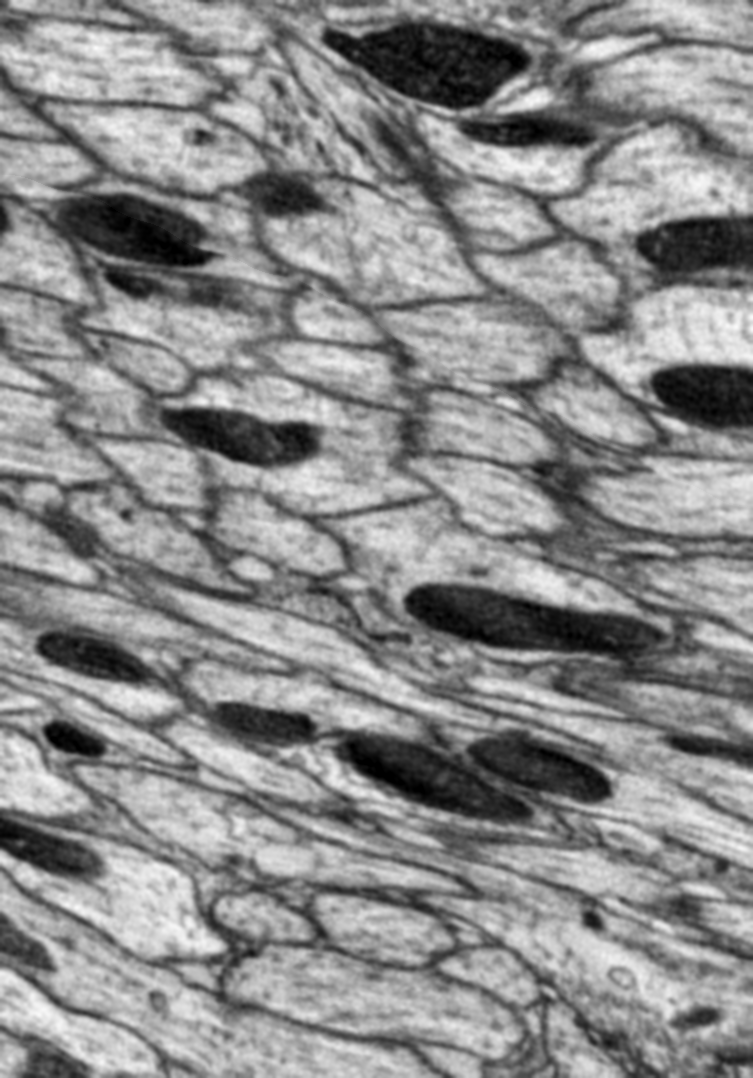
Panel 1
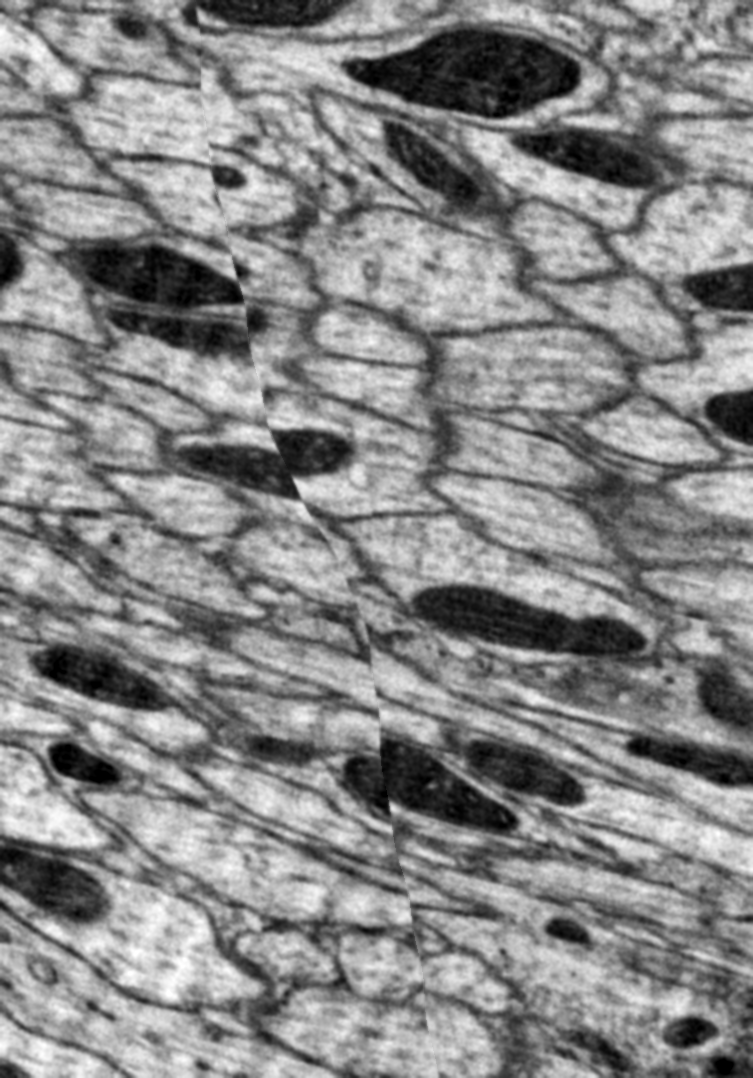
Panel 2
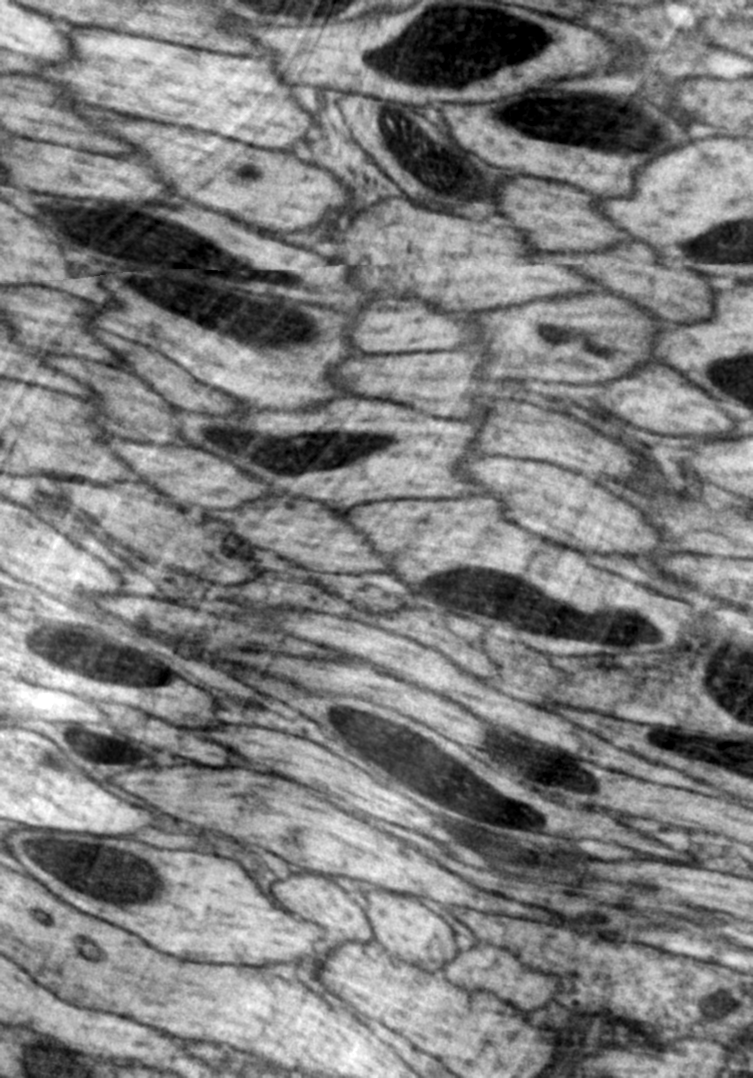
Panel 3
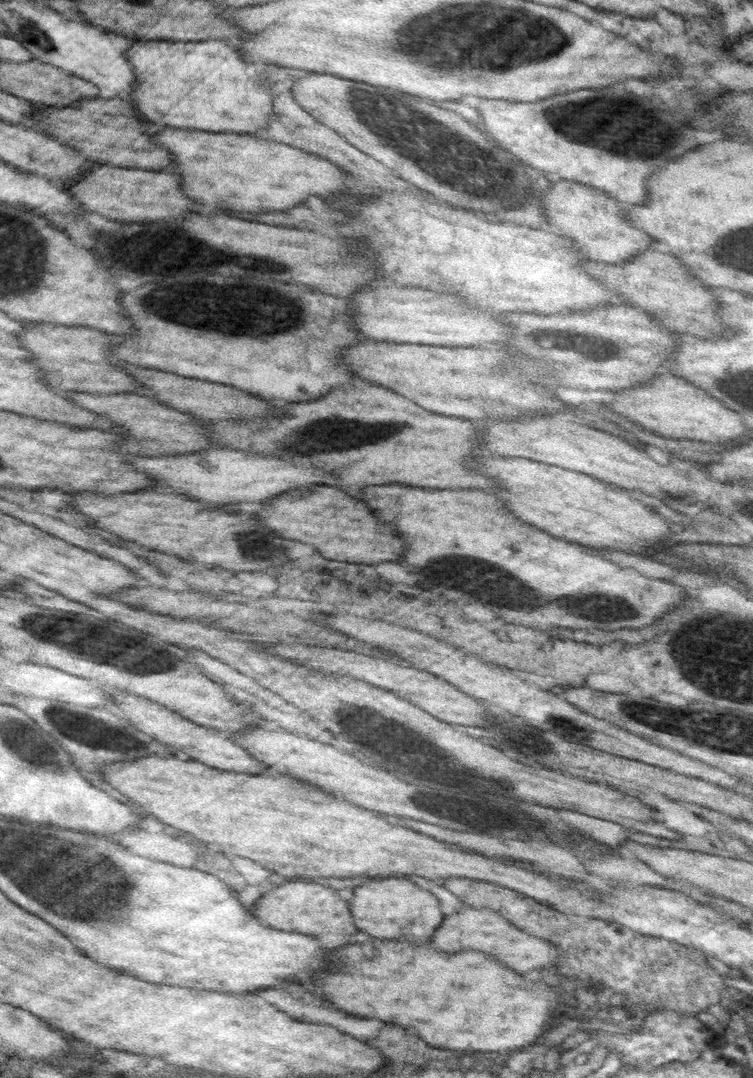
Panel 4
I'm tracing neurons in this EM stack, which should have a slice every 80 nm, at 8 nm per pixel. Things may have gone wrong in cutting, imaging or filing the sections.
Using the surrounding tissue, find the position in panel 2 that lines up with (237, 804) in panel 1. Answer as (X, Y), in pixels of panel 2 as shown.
(247, 837)

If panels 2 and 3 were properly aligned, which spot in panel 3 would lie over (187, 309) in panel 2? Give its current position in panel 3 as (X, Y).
(195, 277)

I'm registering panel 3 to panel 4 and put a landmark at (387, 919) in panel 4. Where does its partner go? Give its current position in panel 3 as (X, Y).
(408, 933)

